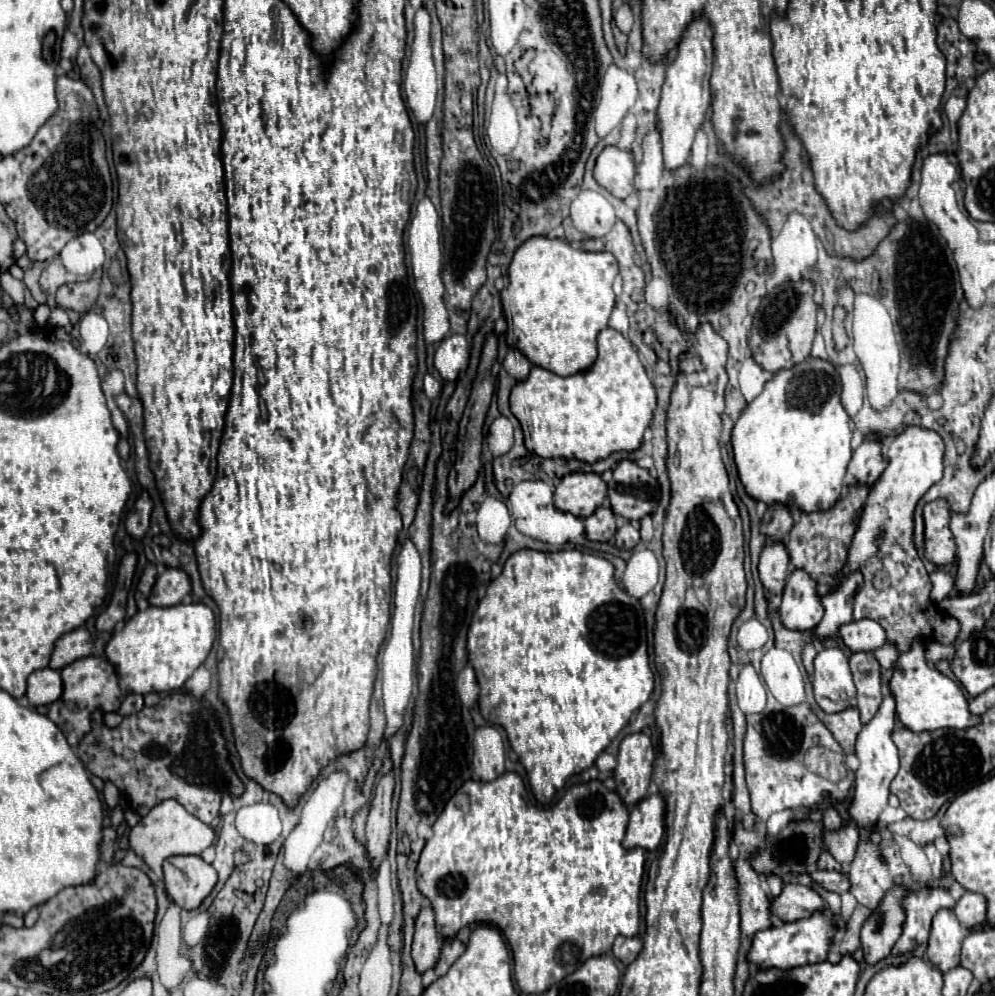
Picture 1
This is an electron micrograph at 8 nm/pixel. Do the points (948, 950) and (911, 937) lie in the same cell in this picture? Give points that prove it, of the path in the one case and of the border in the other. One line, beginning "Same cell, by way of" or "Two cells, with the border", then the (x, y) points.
Two cells, with the border (926, 944), (928, 943), (931, 923), (933, 917), (937, 914), (937, 911), (946, 908), (952, 909)

